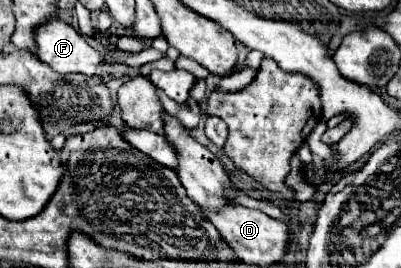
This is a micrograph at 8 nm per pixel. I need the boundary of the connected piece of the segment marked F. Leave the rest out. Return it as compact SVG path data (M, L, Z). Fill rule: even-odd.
M51 20L35 30L37 58L47 62L57 74L95 76L101 54L93 50L87 40L69 24Z

